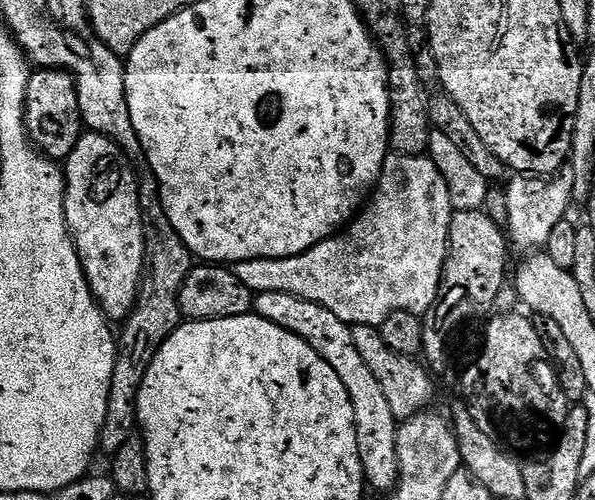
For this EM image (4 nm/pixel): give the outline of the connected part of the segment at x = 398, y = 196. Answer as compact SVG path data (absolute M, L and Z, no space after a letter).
M393 152L390 153L383 164L381 175L377 185L373 187L371 197L364 203L360 213L340 232L334 234L331 238L324 238L319 245L313 246L302 254L296 254L290 258L256 258L255 260L238 262L232 267L232 271L242 284L253 291L254 295L259 295L263 292L287 292L291 296L299 296L303 300L311 300L315 304L327 308L327 312L335 312L335 316L339 316L339 320L349 323L350 327L376 326L379 328L383 324L383 320L387 320L387 316L391 316L391 312L402 310L403 312L424 316L430 313L431 307L438 301L441 289L441 273L445 267L445 257L449 251L449 229L451 228L451 220L454 213L451 196L447 192L447 184L443 180L439 168L435 168L433 161L425 154L409 156Z

